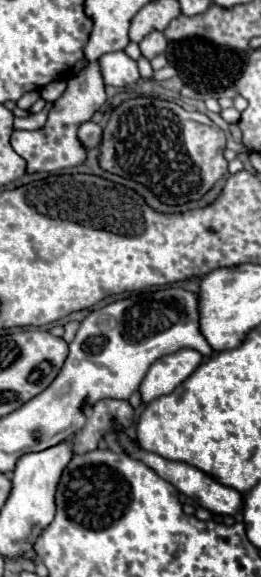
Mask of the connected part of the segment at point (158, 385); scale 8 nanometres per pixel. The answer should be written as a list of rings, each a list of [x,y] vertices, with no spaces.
[[[184,348],[180,352],[158,358],[140,384],[142,402],[152,402],[158,396],[170,394],[180,382],[184,382],[184,378],[188,378],[188,374],[196,370],[200,362],[202,354],[192,348]]]

